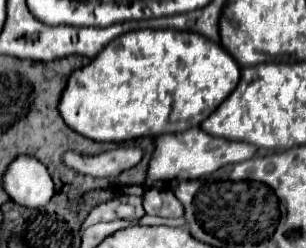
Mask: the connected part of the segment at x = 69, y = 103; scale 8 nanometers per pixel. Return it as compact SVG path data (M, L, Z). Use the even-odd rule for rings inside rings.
M140 29L112 39L90 65L76 69L68 77L64 93L60 95L58 111L64 123L84 137L122 143L198 127L228 97L228 93L232 93L238 79L240 67L222 45L188 31Z

